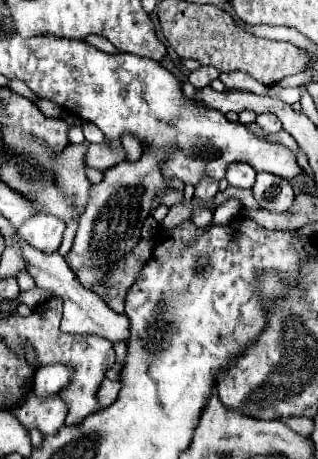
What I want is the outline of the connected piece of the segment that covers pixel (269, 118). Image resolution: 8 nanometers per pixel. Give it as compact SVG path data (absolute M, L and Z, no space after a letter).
M262 113L256 117L256 123L266 131L266 133L278 133L282 129L280 119L274 113Z

